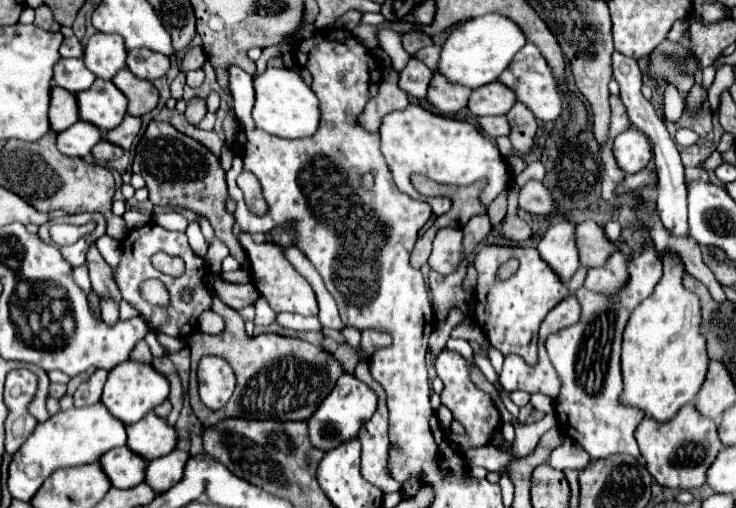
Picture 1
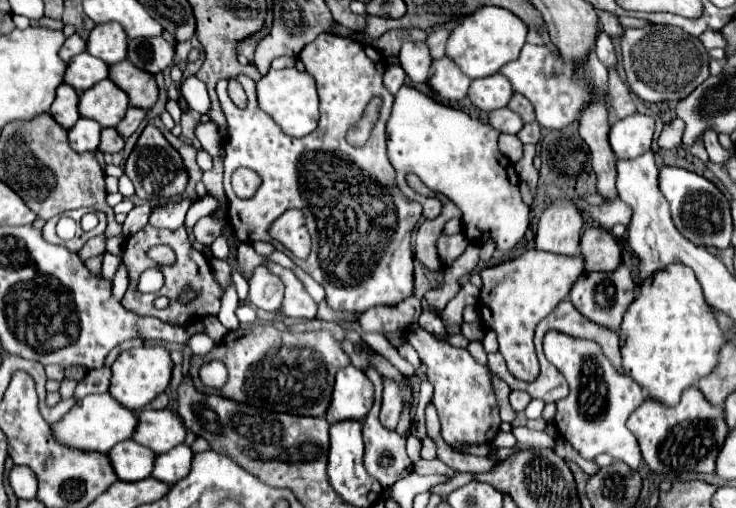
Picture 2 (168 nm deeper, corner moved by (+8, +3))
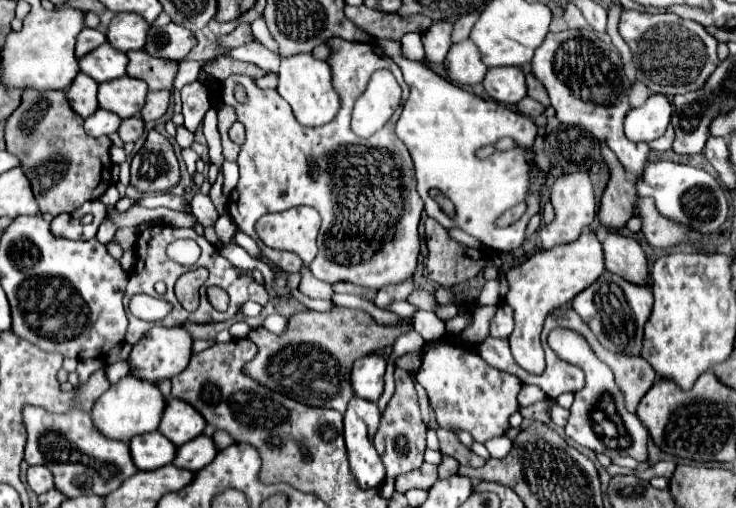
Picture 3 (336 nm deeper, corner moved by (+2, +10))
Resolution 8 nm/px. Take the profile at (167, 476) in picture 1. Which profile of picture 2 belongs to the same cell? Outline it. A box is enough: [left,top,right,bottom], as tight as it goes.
[151,444,191,486]

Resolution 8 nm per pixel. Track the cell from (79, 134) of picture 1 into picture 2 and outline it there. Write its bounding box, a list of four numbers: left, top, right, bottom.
[69,118,101,152]

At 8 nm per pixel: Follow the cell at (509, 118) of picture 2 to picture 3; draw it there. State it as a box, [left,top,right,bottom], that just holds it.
[517,97,545,119]

